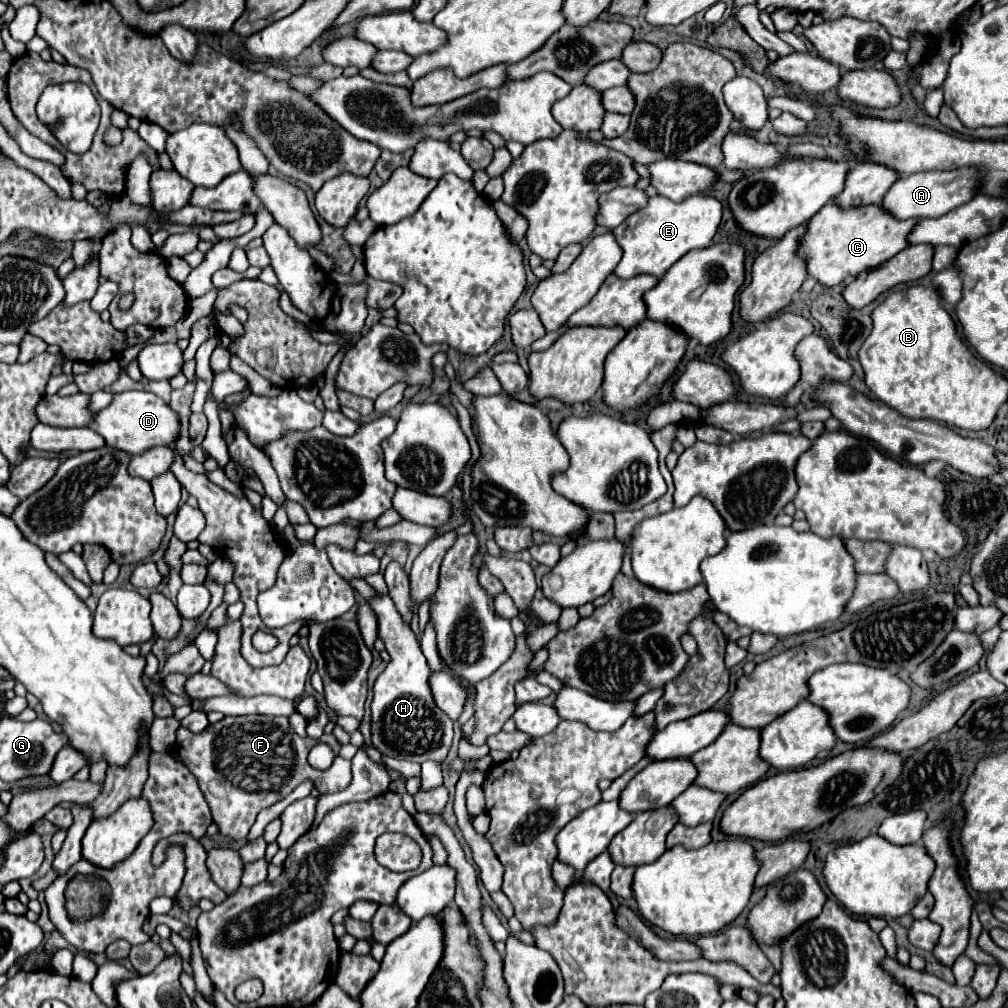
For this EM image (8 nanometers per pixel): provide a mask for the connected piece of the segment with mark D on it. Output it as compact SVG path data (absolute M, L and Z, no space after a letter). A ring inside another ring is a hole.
M129 390L117 394L113 402L103 412L97 414L91 428L99 432L109 446L125 450L129 454L143 454L153 446L175 444L181 432L181 422L179 422L179 414L169 404L165 404L163 398L159 398L157 394Z

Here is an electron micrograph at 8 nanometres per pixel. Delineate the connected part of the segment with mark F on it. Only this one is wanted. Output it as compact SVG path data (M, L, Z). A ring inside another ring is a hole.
M225 716L217 724L209 724L201 734L193 734L183 726L177 730L175 752L179 760L197 778L197 784L211 808L213 822L219 824L219 834L231 840L247 838L255 816L261 808L267 808L283 800L295 786L311 778L317 790L337 792L349 786L351 762L339 756L339 744L333 734L323 734L321 740L299 738L285 716ZM317 744L329 744L335 752L331 768L317 770L307 762L309 750ZM213 786L217 786L213 790Z

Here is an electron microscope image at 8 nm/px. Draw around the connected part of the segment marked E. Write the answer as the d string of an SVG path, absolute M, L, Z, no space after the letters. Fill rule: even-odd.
M695 194L683 202L673 202L665 196L649 198L649 204L631 214L623 224L613 230L617 244L623 250L623 258L613 270L617 278L633 278L639 274L651 274L661 278L671 264L683 254L695 248L707 248L721 222L721 202L713 196Z

